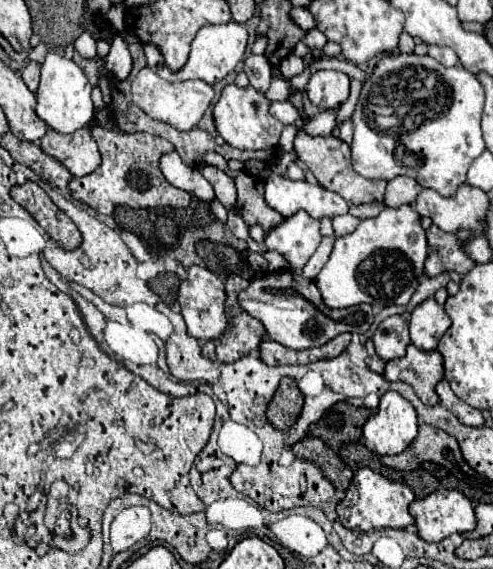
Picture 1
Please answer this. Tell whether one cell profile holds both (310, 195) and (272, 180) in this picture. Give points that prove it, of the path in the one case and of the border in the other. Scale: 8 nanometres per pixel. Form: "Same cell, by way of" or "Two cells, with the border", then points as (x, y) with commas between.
Same cell, by way of (311, 193)

